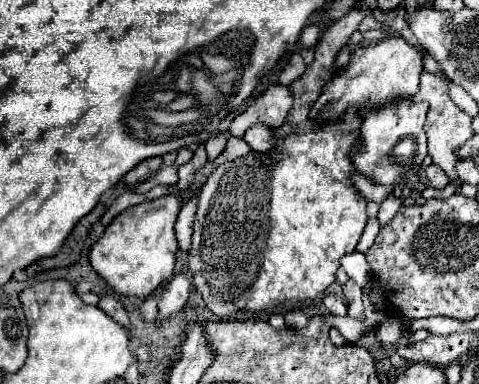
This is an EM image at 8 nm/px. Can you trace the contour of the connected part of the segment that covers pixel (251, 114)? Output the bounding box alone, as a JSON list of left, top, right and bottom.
[229,84,291,138]

